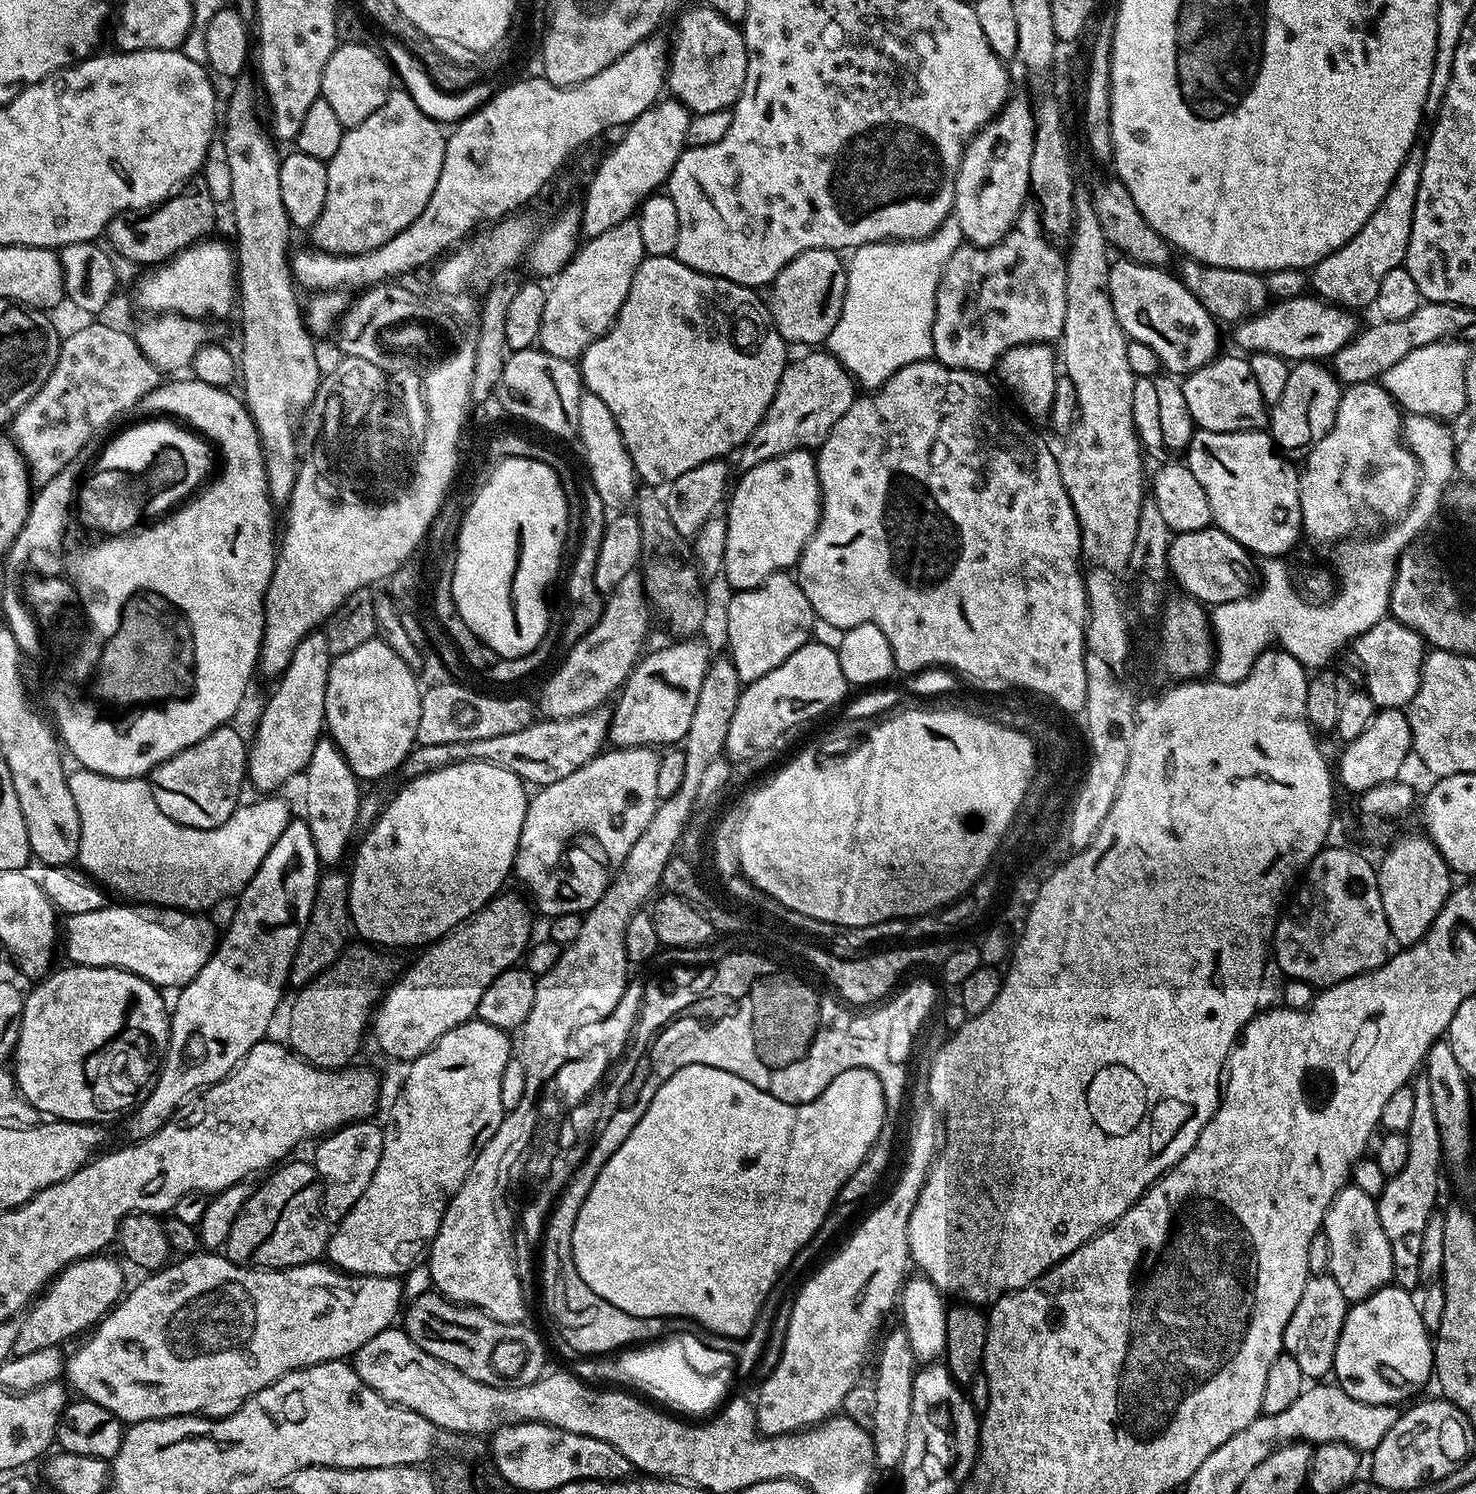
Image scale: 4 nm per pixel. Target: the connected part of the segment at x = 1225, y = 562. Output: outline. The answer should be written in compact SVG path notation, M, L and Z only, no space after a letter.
M1212 526L1205 528L1203 532L1182 532L1173 535L1172 544L1168 547L1168 570L1171 579L1180 583L1180 588L1184 591L1181 593L1205 606L1225 604L1233 600L1232 587L1236 580L1244 576L1240 569L1240 544L1225 535L1219 537L1220 544L1212 544L1215 536L1218 536L1218 532Z

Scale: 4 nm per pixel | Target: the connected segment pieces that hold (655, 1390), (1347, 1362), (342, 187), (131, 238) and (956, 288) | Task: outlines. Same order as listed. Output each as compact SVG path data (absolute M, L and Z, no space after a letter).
M688 1332L678 1333L673 1340L663 1340L632 1346L613 1356L607 1354L580 1358L575 1361L574 1374L585 1384L593 1386L604 1382L600 1380L609 1380L612 1383L609 1385L639 1390L649 1401L688 1418L703 1417L700 1416L703 1412L715 1413L725 1403L729 1395L728 1387L734 1377L731 1351L720 1353Z
M1389 1286L1349 1307L1338 1350L1334 1350L1332 1372L1335 1383L1350 1398L1367 1404L1400 1406L1411 1401L1411 1396L1433 1379L1434 1340L1422 1322L1417 1297L1412 1296L1415 1295L1409 1289Z
M394 90L366 122L347 129L334 158L326 163L326 206L312 224L311 247L317 252L329 252L335 256L357 256L370 250L378 250L382 242L390 242L394 234L402 234L430 202L434 186L438 186L438 174L442 174L442 158L446 154L446 132L418 108L405 90Z
M181 191L164 201L163 204L151 210L133 210L127 214L116 216L109 222L106 235L113 244L115 250L122 254L122 258L128 258L130 262L139 266L159 266L166 260L177 256L182 250L186 250L191 244L199 244L209 235L208 232L216 224L216 204L208 192Z
M1025 207L1016 224L1007 234L1001 238L994 246L989 248L975 248L972 244L965 243L950 258L948 265L944 267L944 273L940 279L940 285L936 291L936 313L934 314L934 326L932 327L932 356L944 364L947 368L961 368L971 372L988 374L997 367L998 361L1006 350L1014 346L1023 344L1047 344L1061 339L1063 334L1063 323L1066 319L1066 284L1067 284L1067 266L1065 264L1065 253L1059 252L1052 244L1047 232L1044 230L1044 223L1040 221L1040 213L1035 207Z

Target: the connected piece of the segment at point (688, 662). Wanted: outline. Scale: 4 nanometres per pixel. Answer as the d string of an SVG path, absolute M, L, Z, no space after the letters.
M680 638L672 643L676 644L668 644L657 652L649 651L624 681L615 701L616 709L611 709L608 721L608 740L615 747L676 746L683 741L686 730L690 730L690 718L694 718L694 706L698 706L698 690L702 690L702 678L706 678L710 655L700 638Z

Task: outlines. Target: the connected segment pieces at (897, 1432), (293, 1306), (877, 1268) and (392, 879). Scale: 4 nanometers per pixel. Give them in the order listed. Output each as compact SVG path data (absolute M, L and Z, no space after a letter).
M902 1328L890 1331L878 1346L878 1360L872 1392L872 1445L875 1450L877 1467L881 1470L899 1469L903 1451L906 1450L906 1437L910 1424L910 1405L913 1397L913 1378L916 1361L910 1348L909 1338Z
M197 1254L177 1259L175 1262L145 1275L148 1277L133 1292L131 1289L120 1303L79 1341L80 1349L73 1356L69 1355L66 1360L66 1380L71 1391L90 1402L98 1402L98 1406L106 1406L106 1410L110 1410L110 1414L124 1421L125 1425L171 1416L215 1418L234 1414L234 1410L243 1406L244 1401L258 1394L258 1390L285 1376L287 1372L321 1364L327 1360L355 1357L356 1351L366 1346L366 1342L370 1342L374 1334L382 1334L382 1330L397 1323L402 1312L402 1301L406 1296L403 1283L397 1277L355 1276L349 1272L341 1272L339 1268L327 1262L313 1262L293 1268L250 1268L235 1264L224 1254Z
M927 1110L912 1124L912 1133L908 1136L908 1157L904 1160L904 1169L900 1172L900 1177L896 1180L896 1185L892 1188L892 1193L857 1226L852 1232L852 1237L805 1282L800 1288L800 1293L795 1293L792 1301L792 1313L790 1314L790 1326L786 1330L786 1342L782 1346L782 1358L778 1362L778 1366L774 1366L774 1370L766 1377L759 1381L760 1393L754 1399L754 1407L756 1410L756 1427L760 1429L765 1436L784 1436L788 1432L802 1432L806 1428L813 1428L816 1424L821 1424L827 1420L829 1416L837 1415L841 1411L840 1408L844 1404L844 1399L852 1392L852 1387L856 1384L856 1379L860 1376L860 1371L864 1368L864 1363L868 1360L868 1351L873 1351L872 1339L876 1336L876 1331L880 1328L880 1323L884 1320L884 1315L888 1311L893 1311L894 1305L897 1303L900 1295L900 1289L903 1288L906 1277L910 1272L910 1257L908 1254L908 1223L910 1222L910 1214L914 1210L914 1202L918 1202L918 1194L922 1190L922 1186L928 1177L928 1171L932 1165L932 1161L936 1158L938 1151L938 1141L942 1136L942 1128L938 1123L938 1116L935 1111Z
M458 762L452 766L446 766L442 770L434 770L430 774L422 774L418 778L407 781L405 788L393 798L392 801L383 805L382 811L376 818L375 824L363 833L364 841L356 852L356 861L350 867L348 877L348 915L351 927L361 941L373 946L379 946L385 950L397 950L396 948L416 948L427 946L442 936L447 936L455 928L460 927L465 920L471 918L474 913L486 907L493 896L501 891L507 876L511 877L516 862L518 850L518 838L522 834L522 818L526 818L526 810L530 799L529 789L524 781L518 778L510 770L506 770L497 764L490 762Z

